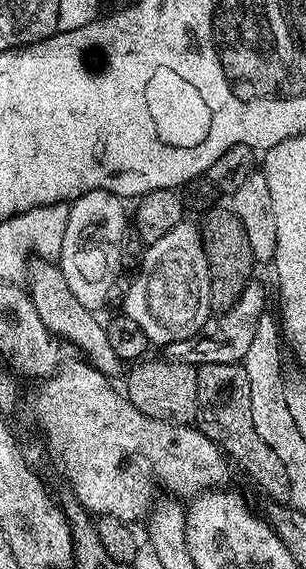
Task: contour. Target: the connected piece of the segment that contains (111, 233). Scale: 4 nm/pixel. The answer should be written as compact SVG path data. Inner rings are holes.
M104 190L85 192L85 196L70 203L65 244L61 244L57 264L63 269L73 296L77 296L77 300L93 312L99 312L106 304L111 289L112 292L116 289L121 278L120 266L127 230L129 234L129 210L123 206L126 206L124 199Z

